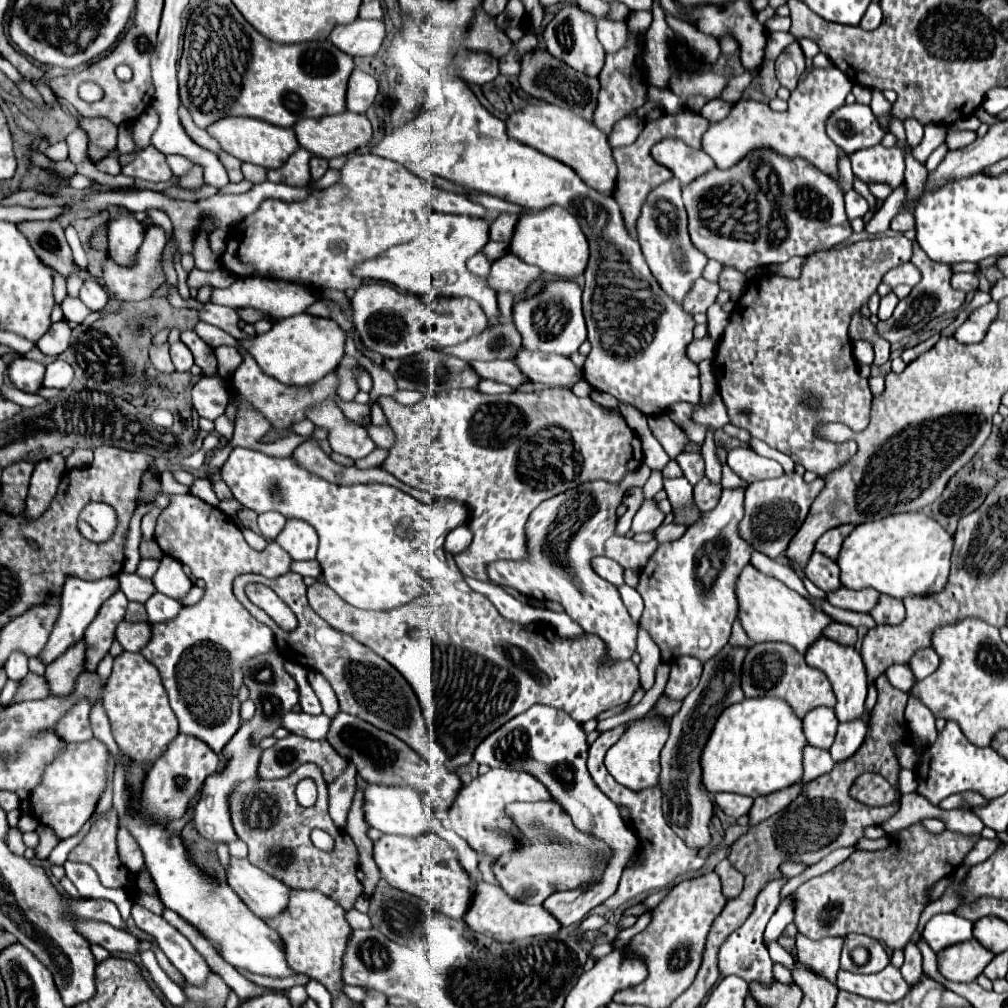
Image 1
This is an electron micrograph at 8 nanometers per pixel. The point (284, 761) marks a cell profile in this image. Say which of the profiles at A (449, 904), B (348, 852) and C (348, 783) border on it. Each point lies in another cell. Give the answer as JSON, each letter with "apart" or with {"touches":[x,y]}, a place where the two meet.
{"A":"apart","B":{"touches":[297,768]},"C":{"touches":[339,774]}}

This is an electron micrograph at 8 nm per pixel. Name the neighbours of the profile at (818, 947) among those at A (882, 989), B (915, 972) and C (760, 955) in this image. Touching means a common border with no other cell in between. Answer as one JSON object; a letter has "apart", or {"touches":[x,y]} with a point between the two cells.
{"A":{"touches":[836,975]},"B":"apart","C":"apart"}

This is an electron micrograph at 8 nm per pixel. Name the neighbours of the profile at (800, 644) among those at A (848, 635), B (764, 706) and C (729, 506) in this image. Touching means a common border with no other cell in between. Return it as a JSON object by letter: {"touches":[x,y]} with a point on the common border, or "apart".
{"A":{"touches":[824,627]},"B":"apart","C":{"touches":[735,589]}}

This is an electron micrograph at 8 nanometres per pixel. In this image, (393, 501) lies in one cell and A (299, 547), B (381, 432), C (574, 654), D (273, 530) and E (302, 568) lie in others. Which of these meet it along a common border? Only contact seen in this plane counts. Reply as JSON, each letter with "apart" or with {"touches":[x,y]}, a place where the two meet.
{"A":{"touches":[311,527]},"B":"apart","C":{"touches":[369,609]},"D":{"touches":[274,511]},"E":{"touches":[319,566]}}

